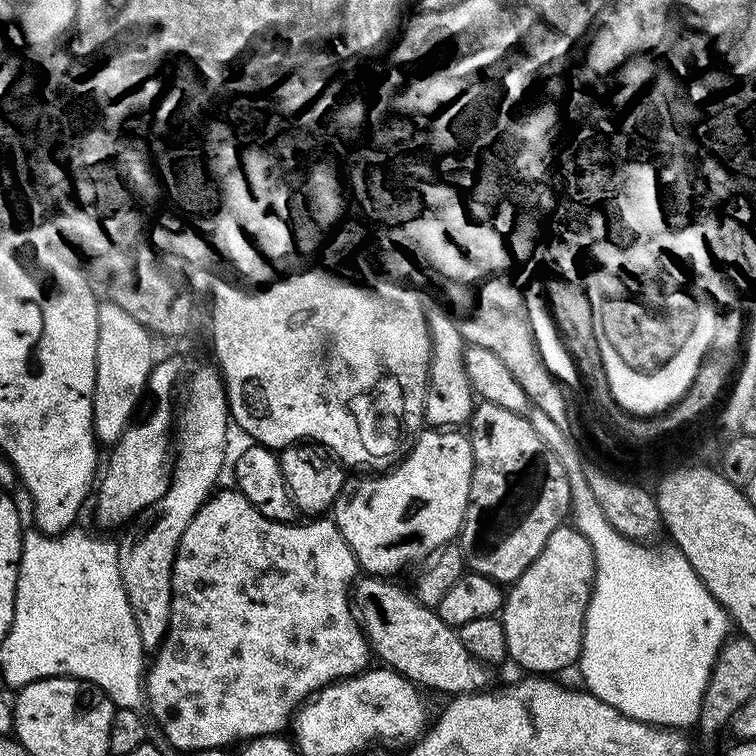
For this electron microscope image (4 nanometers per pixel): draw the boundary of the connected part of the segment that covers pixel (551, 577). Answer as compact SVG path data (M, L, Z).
M561 526L546 538L542 554L530 562L530 566L507 589L502 609L506 630L508 660L521 664L528 674L556 674L580 659L580 647L584 641L584 619L588 613L588 601L592 598L592 582L596 578L596 559L586 537L575 526Z

